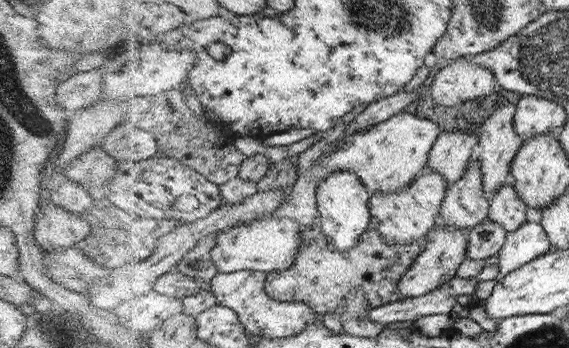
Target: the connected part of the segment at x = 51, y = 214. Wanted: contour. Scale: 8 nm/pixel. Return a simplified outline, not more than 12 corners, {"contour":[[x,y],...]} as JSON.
{"contour":[[55,204],[34,218],[43,252],[73,247],[90,233],[81,215]]}

